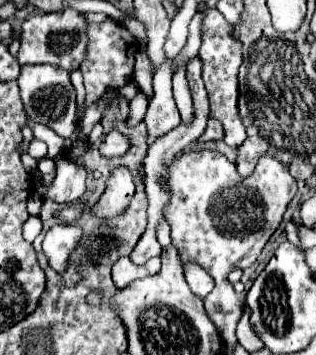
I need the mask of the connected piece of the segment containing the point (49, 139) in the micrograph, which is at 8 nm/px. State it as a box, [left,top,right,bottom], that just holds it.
[33,124,63,158]

